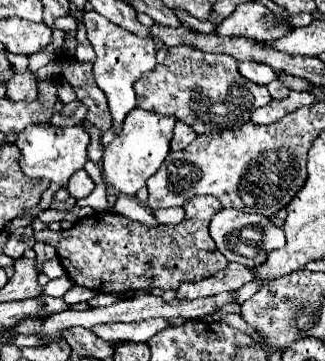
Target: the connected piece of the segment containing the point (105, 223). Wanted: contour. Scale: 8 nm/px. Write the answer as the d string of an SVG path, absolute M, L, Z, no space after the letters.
M205 195L205 197L193 197L185 205L185 221L179 225L161 225L159 229L149 229L141 223L135 223L123 215L117 213L93 213L91 217L79 219L71 229L65 231L35 231L37 241L45 241L57 249L59 261L65 267L67 275L77 283L87 289L93 289L95 293L129 293L137 289L147 289L147 287L159 287L163 291L169 289L179 289L181 283L189 281L201 281L207 277L213 277L215 273L223 271L229 261L217 251L211 235L209 235L209 223L217 211L221 211L221 203L217 197Z

